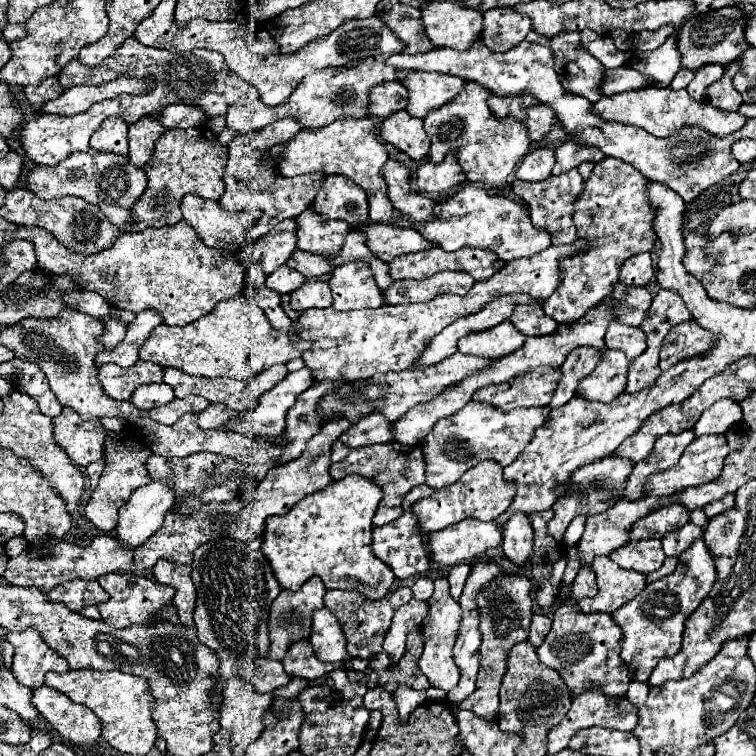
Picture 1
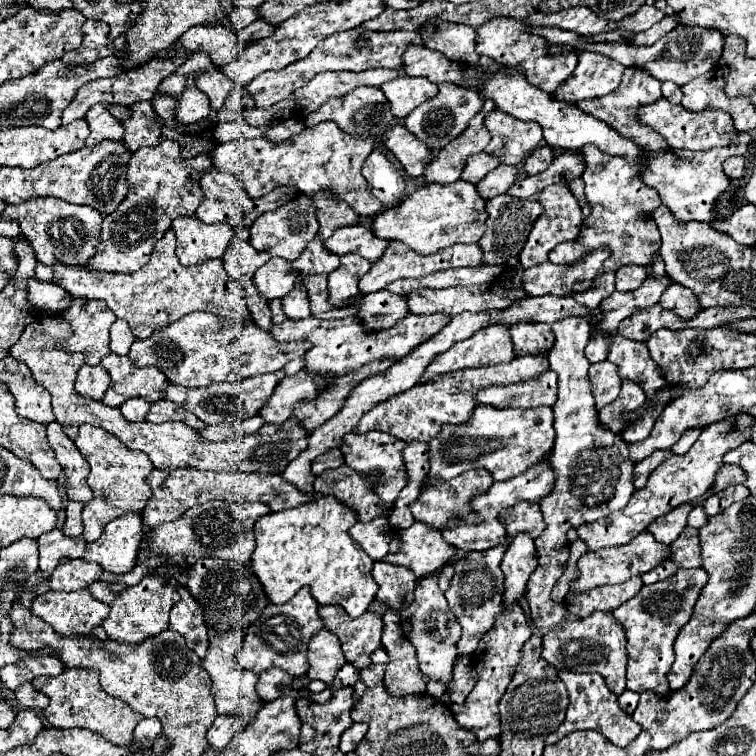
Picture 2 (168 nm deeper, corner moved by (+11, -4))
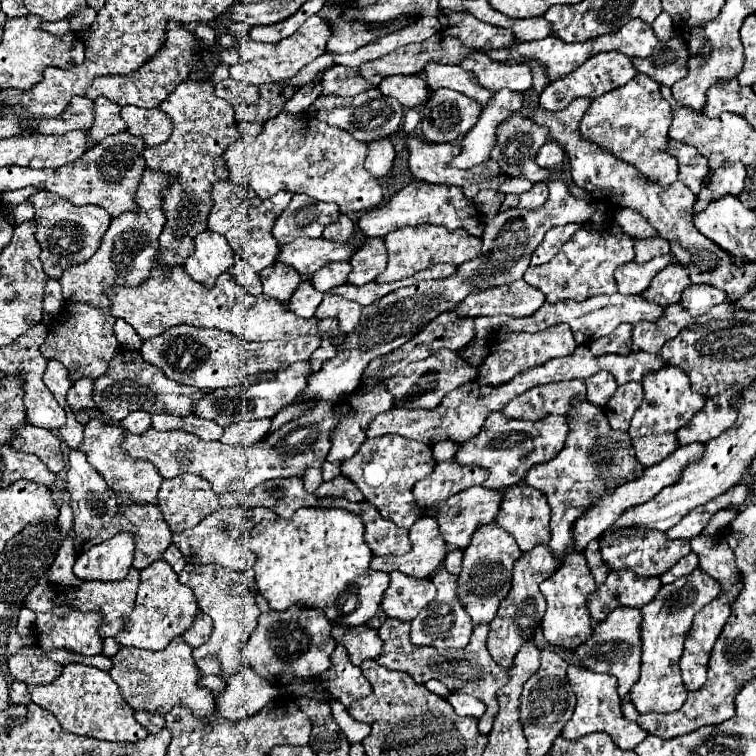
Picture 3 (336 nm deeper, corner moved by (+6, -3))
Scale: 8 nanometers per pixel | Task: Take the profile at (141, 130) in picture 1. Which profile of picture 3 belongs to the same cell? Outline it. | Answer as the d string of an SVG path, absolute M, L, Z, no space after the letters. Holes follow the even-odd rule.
M134 105L122 107L122 119L134 137L144 139L146 147L156 147L164 143L172 133L170 117L160 109L142 109Z

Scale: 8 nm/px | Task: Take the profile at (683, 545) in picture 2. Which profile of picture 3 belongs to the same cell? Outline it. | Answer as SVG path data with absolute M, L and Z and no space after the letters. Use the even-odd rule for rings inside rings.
M696 535L690 539L692 551L698 555L698 567L710 577L718 579L724 589L730 589L738 581L738 569L734 563L734 553L730 551L724 535Z

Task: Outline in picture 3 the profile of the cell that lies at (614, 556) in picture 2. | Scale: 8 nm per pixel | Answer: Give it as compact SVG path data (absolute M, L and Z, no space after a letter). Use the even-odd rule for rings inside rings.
M648 529L648 531L640 533L638 537L624 537L616 543L610 543L610 545L604 543L600 547L600 553L602 553L602 559L604 559L604 563L610 571L630 569L630 571L634 571L636 575L642 575L642 577L656 577L656 575L668 571L672 565L676 565L678 559L688 555L690 543L686 539L672 541L672 539L666 539L666 535L662 531Z

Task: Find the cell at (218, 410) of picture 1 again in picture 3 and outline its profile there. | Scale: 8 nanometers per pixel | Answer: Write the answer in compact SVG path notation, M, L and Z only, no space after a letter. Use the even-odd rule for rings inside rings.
M256 419L256 421L240 421L224 427L224 435L220 437L222 443L226 445L254 445L260 441L268 429L270 429L270 419Z

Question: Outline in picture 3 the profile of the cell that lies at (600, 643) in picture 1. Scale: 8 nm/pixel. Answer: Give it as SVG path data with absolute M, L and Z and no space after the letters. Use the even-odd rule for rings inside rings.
M618 607L614 609L602 623L598 623L586 639L586 643L578 645L572 655L580 659L580 665L594 673L608 673L618 679L618 695L620 699L628 699L630 687L638 681L640 675L640 609Z

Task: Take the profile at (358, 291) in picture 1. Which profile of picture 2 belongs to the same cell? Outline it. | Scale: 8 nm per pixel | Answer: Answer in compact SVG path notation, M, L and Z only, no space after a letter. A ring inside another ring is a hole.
M343 256L337 272L329 274L329 302L331 304L349 304L349 298L357 296L357 282L367 274L371 262L363 256Z

